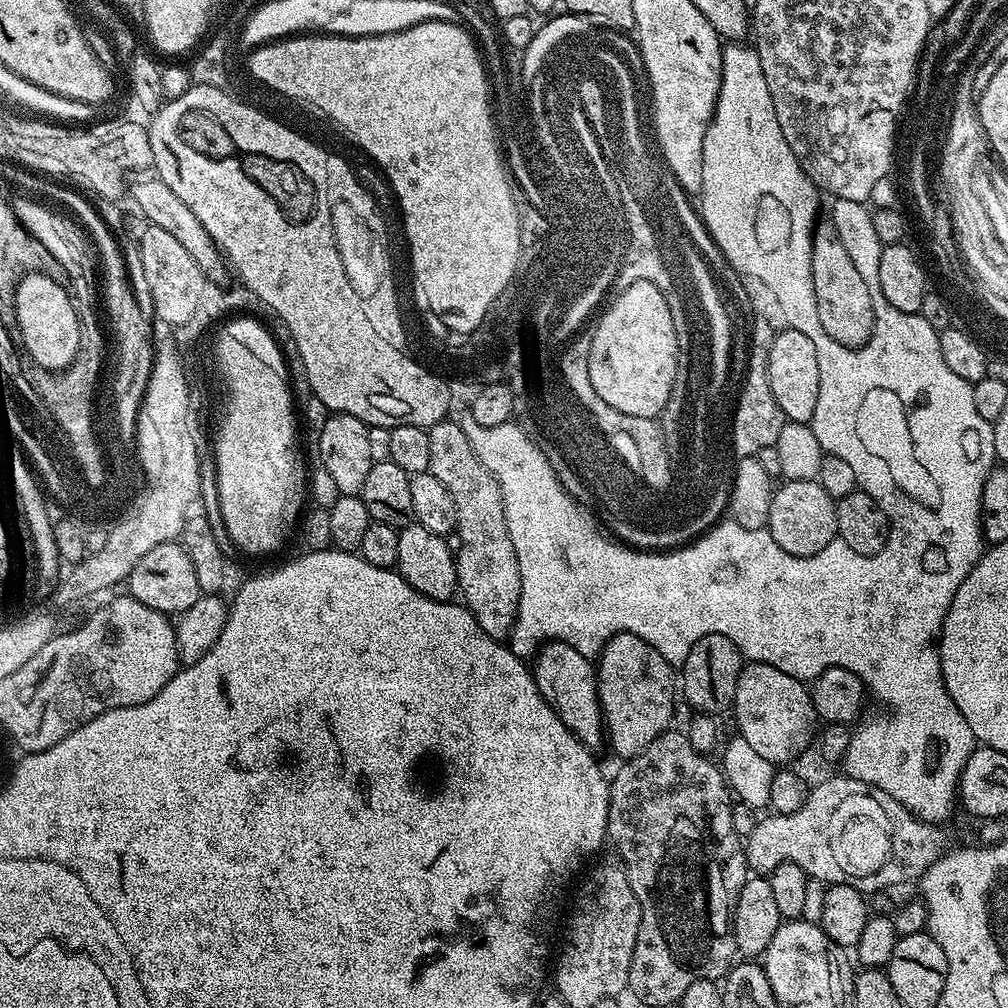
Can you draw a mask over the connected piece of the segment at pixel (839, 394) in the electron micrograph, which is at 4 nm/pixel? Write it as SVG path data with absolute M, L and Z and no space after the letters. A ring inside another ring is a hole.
M728 42L723 45L722 54L722 82L720 83L720 93L716 109L712 115L712 120L708 123L706 138L703 142L702 158L702 186L698 193L700 199L700 216L704 219L707 235L712 237L716 250L723 256L729 267L736 273L741 273L744 269L744 260L756 260L760 256L760 276L768 280L765 285L767 288L792 288L796 296L788 300L788 307L791 309L791 327L802 330L810 342L814 342L814 350L818 350L818 374L820 375L820 385L818 386L818 406L814 406L814 418L810 427L814 430L814 438L822 445L825 453L829 456L843 458L847 464L854 469L854 478L859 491L870 494L878 506L886 509L888 514L888 541L878 554L873 556L859 556L854 550L846 547L826 547L818 554L813 556L791 556L786 554L774 542L772 535L767 528L758 530L746 530L738 526L736 521L731 518L721 519L712 525L708 531L704 532L699 538L677 547L675 550L637 550L632 546L625 546L623 543L615 542L611 544L604 536L599 536L592 529L592 524L588 521L588 516L579 508L576 497L569 495L567 489L560 483L554 470L547 461L543 450L526 434L521 434L517 428L503 426L480 426L474 422L471 415L465 415L459 421L466 438L470 438L470 446L474 446L474 454L490 470L492 477L498 482L498 490L502 490L502 506L506 514L506 530L510 530L510 542L514 542L514 554L518 558L520 567L520 577L522 578L522 590L518 598L518 614L510 633L510 647L512 653L518 659L527 661L535 657L538 649L549 643L559 642L574 646L578 654L589 658L599 657L604 648L604 643L617 632L629 632L654 646L662 658L673 666L681 666L686 662L687 655L691 648L700 639L710 634L725 635L734 642L741 652L745 661L754 664L769 664L782 674L790 674L794 678L805 682L812 682L816 676L826 671L828 667L844 667L846 670L853 671L864 681L864 687L869 693L872 692L888 707L888 716L876 716L873 720L868 720L855 725L850 746L846 746L846 754L842 761L843 775L850 778L858 778L858 782L866 782L870 786L878 786L878 790L886 790L890 798L898 798L902 806L906 806L920 820L929 822L944 822L944 819L955 809L958 804L958 785L960 783L960 772L966 766L968 755L974 750L974 737L970 726L966 726L966 718L954 706L954 698L946 690L942 682L942 666L940 665L940 631L944 625L946 614L950 610L950 602L954 594L958 594L958 586L974 570L974 566L979 562L981 556L986 551L986 541L984 532L980 528L980 503L982 502L982 490L986 486L988 473L992 471L997 463L996 451L994 450L994 434L992 424L974 407L974 390L972 385L967 384L950 366L946 366L946 358L942 358L942 346L940 345L940 333L926 322L926 318L919 312L903 312L894 310L890 302L882 294L882 285L879 283L879 263L881 261L884 245L878 234L875 233L873 216L871 209L865 203L852 202L850 199L835 199L832 204L832 217L830 217L833 227L839 234L840 241L846 248L846 252L854 261L854 266L858 269L865 279L866 286L870 286L872 291L872 301L874 302L874 330L867 344L855 350L842 346L822 330L822 318L818 318L818 302L814 296L813 287L808 285L808 259L812 257L812 252L803 252L800 245L800 232L784 232L784 172L792 172L798 164L792 164L795 156L794 150L786 142L782 134L782 126L778 126L778 114L774 110L774 102L770 98L770 86L766 86L766 74L762 74L760 59L755 47L749 46L744 42Z

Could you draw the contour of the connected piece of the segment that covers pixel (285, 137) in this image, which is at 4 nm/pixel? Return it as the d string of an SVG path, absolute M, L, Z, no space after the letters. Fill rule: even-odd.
M193 84L190 90L186 90L186 94L182 94L182 98L174 98L161 106L151 124L147 125L152 164L154 169L156 168L155 175L162 182L166 182L166 186L170 186L170 190L174 190L174 194L178 194L178 198L182 198L182 202L190 206L190 210L194 210L194 218L198 218L198 222L206 226L206 234L210 234L210 238L220 247L220 253L224 255L227 267L231 269L234 276L237 276L270 311L280 315L281 322L288 327L288 332L296 343L296 352L300 355L304 376L308 379L313 394L329 408L327 410L329 413L345 412L373 429L387 430L398 426L418 426L427 429L434 427L449 415L450 398L445 393L443 383L437 376L423 372L419 359L413 360L408 352L400 356L398 352L388 348L388 344L380 340L380 337L376 336L371 327L363 321L365 313L361 312L362 305L354 294L354 290L362 294L362 290L372 284L370 280L372 266L368 266L368 260L376 258L378 264L382 264L384 258L380 258L380 254L392 252L384 220L371 194L358 182L353 170L342 157L319 148L314 141L299 136L294 129L279 124L274 117L267 116L266 113L259 112L258 109L251 108L250 105L243 104L242 101L235 100L227 94L228 92L223 88Z

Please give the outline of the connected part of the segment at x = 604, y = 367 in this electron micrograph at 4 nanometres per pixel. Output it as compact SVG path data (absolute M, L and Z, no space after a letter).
M654 280L636 281L615 293L614 299L616 301L604 313L601 311L595 321L595 325L600 328L599 334L591 333L592 345L588 354L590 356L592 390L598 394L598 398L602 398L605 409L613 408L620 416L659 417L665 411L671 396L679 362L679 346L667 300L655 285Z

